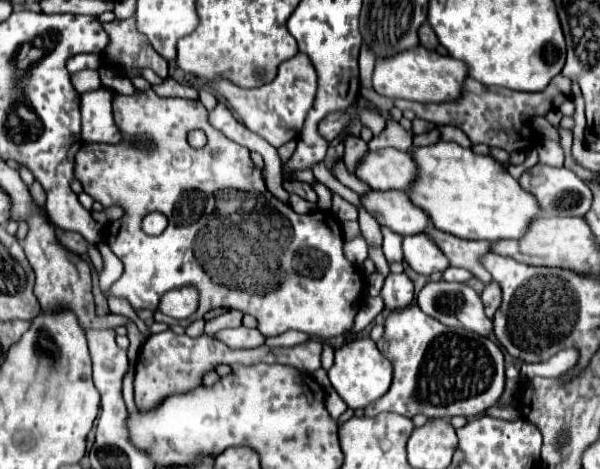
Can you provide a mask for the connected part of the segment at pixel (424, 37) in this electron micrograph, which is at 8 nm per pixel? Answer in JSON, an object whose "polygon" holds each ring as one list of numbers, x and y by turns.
{"polygon":[[427,22,419,28,419,42,421,42,425,48,429,48,429,50,433,50,433,48,439,44,435,32,431,30,431,26,429,26]]}

